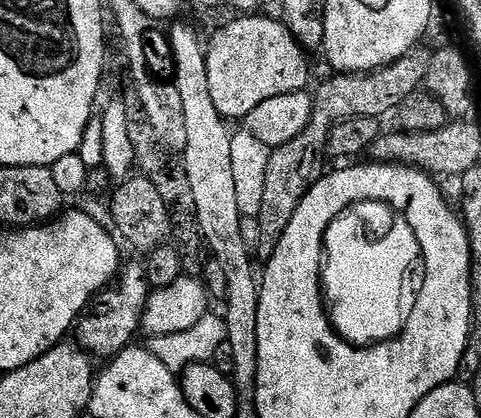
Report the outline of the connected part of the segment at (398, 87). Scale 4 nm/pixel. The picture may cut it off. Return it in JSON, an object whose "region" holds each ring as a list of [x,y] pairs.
{"region":[[[417,47],[411,54],[398,62],[377,68],[375,72],[357,72],[355,74],[332,74],[332,77],[312,96],[310,122],[298,138],[290,138],[282,146],[271,149],[269,166],[266,168],[266,186],[263,191],[262,208],[259,215],[261,224],[261,244],[258,256],[267,262],[272,250],[282,238],[294,210],[302,198],[325,175],[324,160],[328,151],[330,132],[336,124],[352,120],[356,116],[375,116],[384,118],[387,112],[395,113],[410,94],[421,91],[428,79],[429,49]]]}

